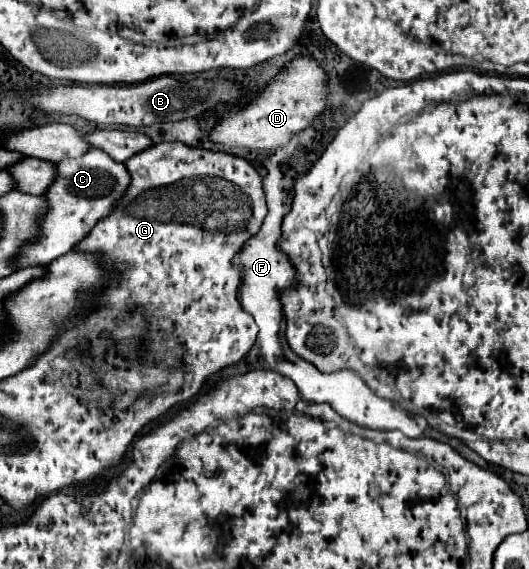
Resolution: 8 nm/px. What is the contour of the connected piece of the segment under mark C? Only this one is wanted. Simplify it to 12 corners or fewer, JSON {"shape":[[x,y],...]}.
{"shape":[[99,148],[57,164],[49,218],[17,268],[49,264],[113,214],[131,184]]}

